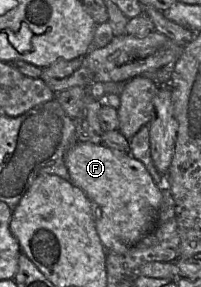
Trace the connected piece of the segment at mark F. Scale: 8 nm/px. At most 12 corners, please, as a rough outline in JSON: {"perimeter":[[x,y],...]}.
{"perimeter":[[78,141],[65,164],[107,252],[153,230],[162,191],[141,161]]}

